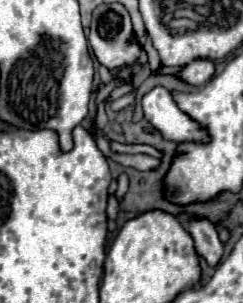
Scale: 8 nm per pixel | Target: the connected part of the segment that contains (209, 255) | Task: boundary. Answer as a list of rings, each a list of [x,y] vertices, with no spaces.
[[[192,219],[192,221],[188,221],[188,233],[192,235],[198,255],[204,258],[210,267],[216,267],[222,257],[224,247],[222,247],[212,223],[208,219],[200,219],[200,221]]]

